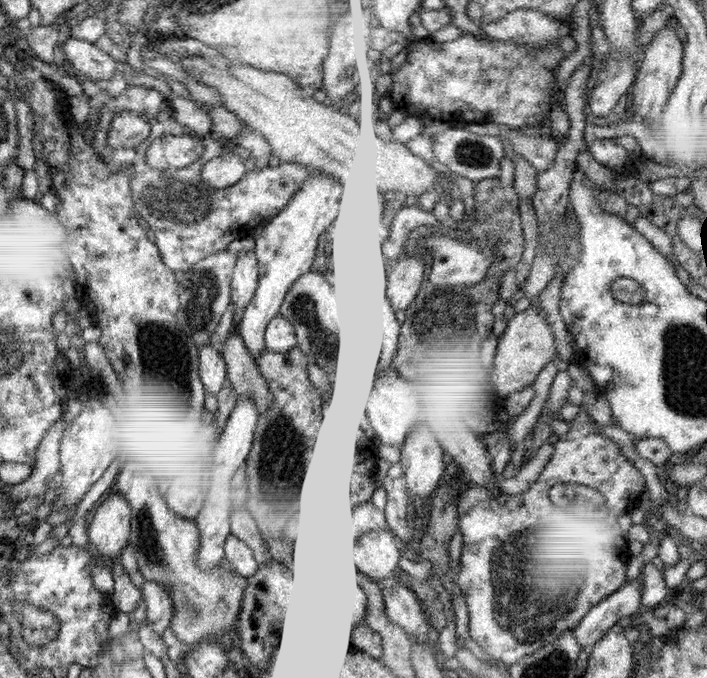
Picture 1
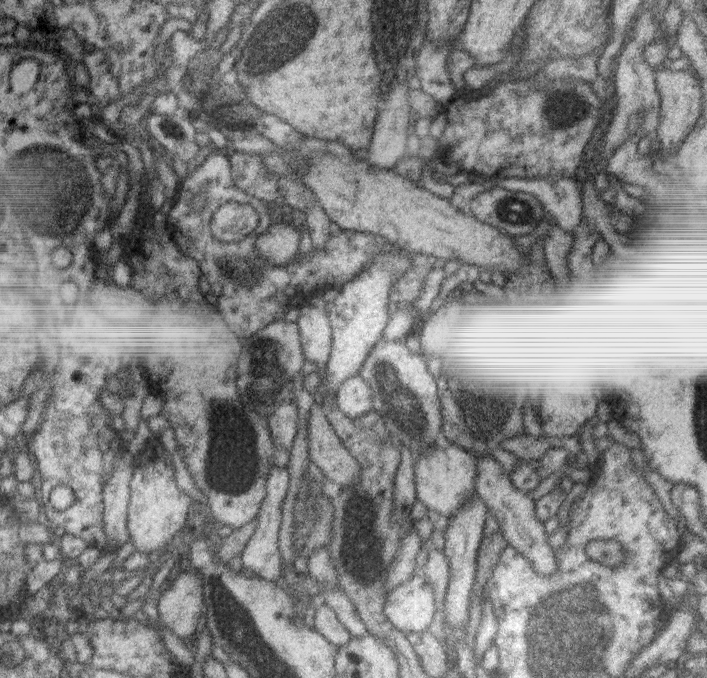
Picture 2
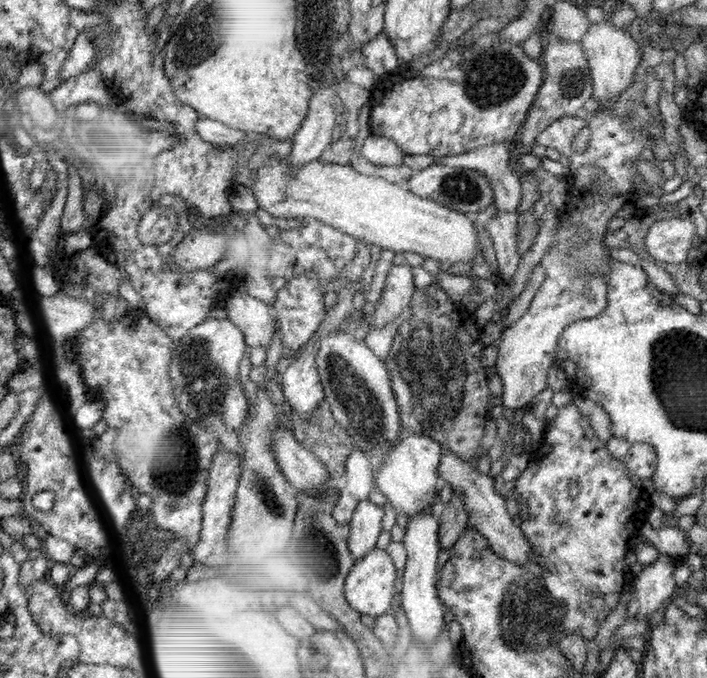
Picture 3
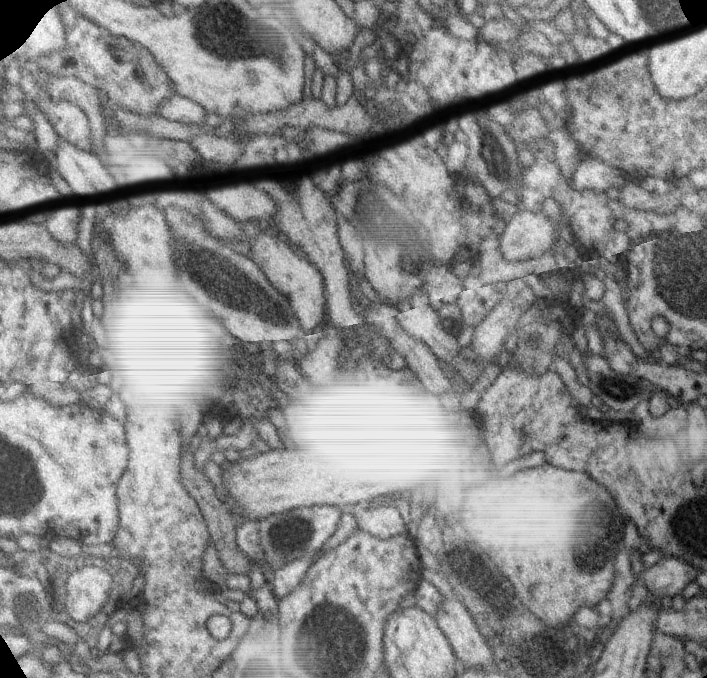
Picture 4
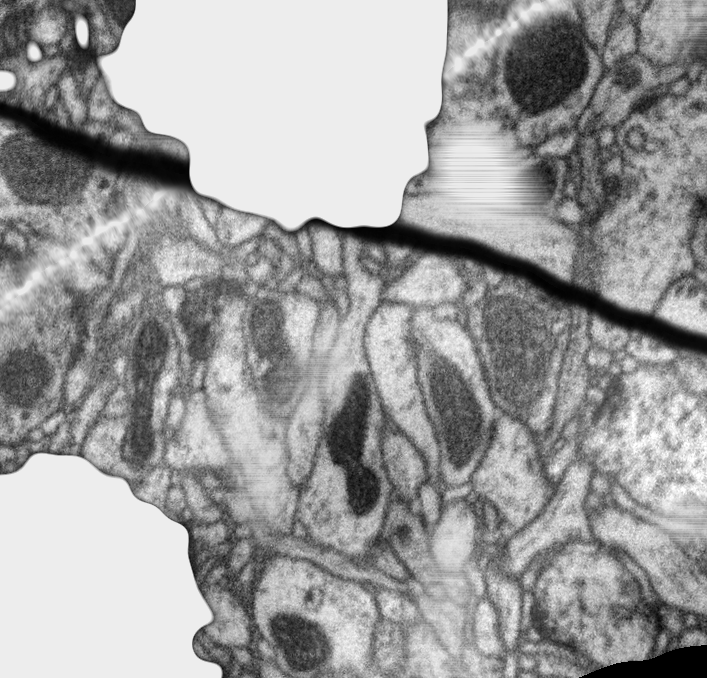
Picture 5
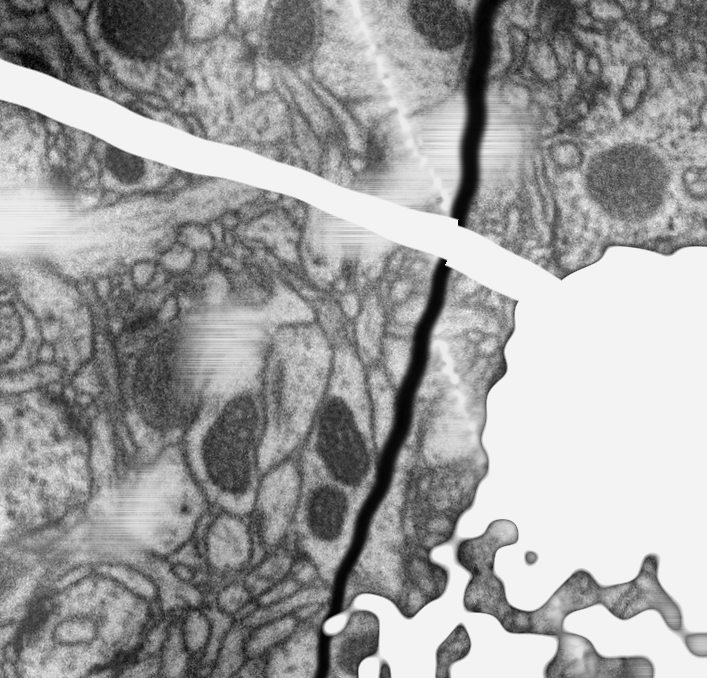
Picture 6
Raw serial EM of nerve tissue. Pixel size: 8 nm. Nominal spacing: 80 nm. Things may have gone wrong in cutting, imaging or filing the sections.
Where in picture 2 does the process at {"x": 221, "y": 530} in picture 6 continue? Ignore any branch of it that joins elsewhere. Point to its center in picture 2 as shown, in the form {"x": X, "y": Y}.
{"x": 411, "y": 608}

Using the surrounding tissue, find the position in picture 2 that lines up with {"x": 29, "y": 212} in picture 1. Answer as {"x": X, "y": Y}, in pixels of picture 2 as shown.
{"x": 97, "y": 283}

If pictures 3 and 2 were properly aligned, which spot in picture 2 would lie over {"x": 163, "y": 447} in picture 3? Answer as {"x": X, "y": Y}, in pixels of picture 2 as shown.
{"x": 220, "y": 446}

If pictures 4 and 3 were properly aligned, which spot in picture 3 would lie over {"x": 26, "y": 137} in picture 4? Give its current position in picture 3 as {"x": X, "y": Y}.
{"x": 460, "y": 677}

